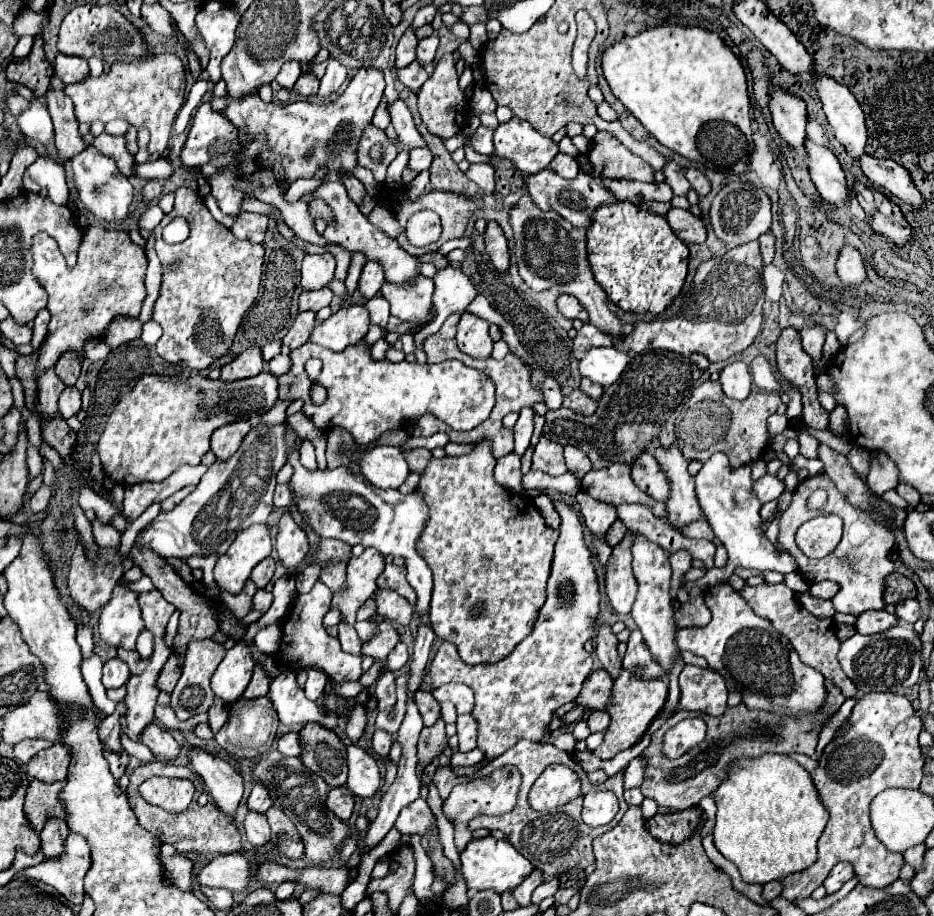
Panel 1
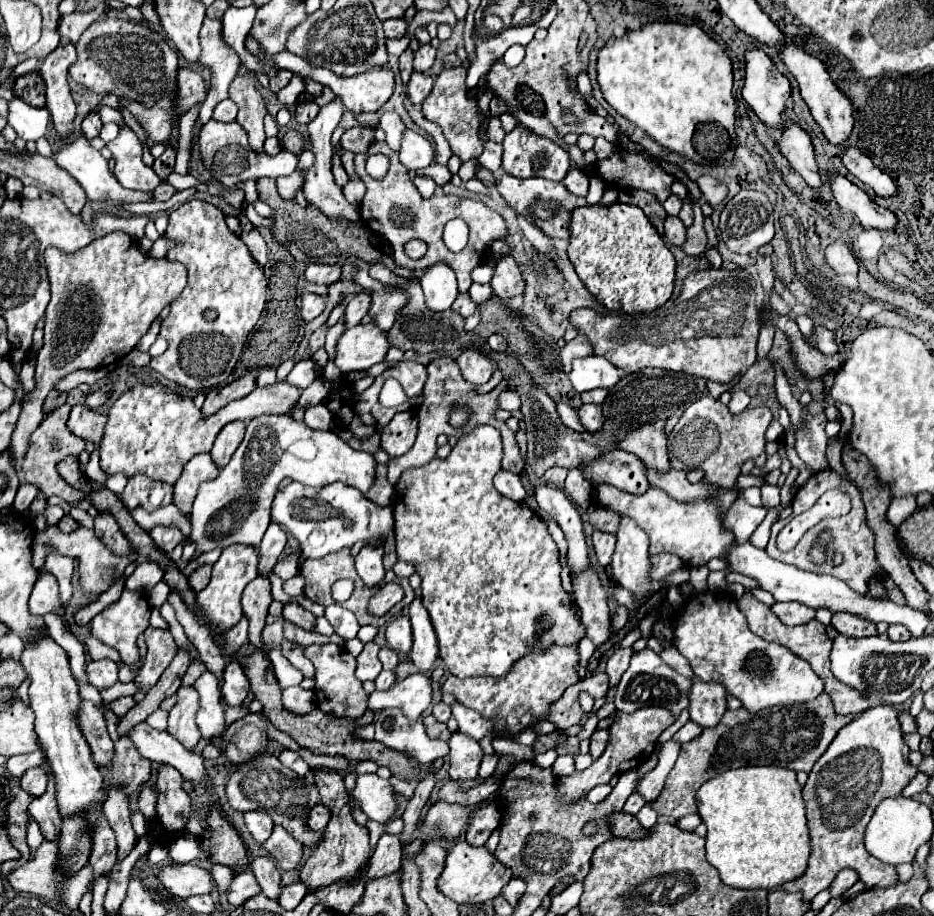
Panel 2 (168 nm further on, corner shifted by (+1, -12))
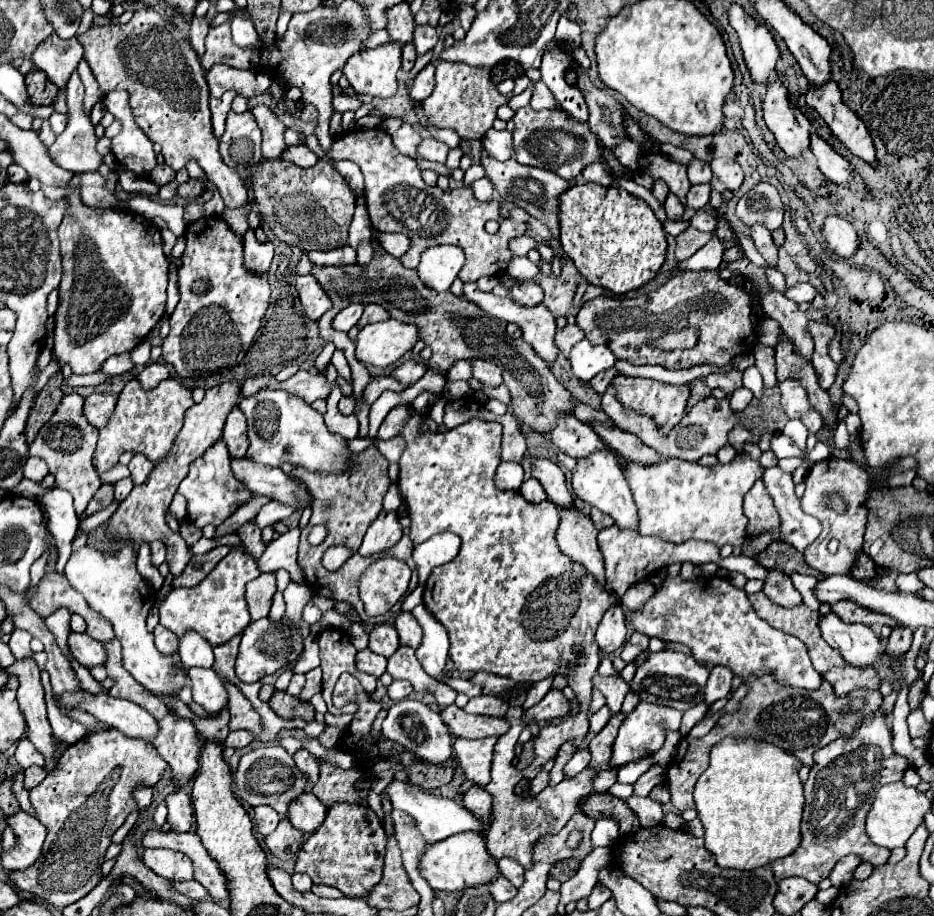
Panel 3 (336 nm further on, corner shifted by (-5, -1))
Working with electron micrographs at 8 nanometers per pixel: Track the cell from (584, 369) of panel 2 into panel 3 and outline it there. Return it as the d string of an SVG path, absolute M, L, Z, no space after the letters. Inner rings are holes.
M586 339L576 343L570 351L572 371L578 379L590 381L596 373L614 367L616 357L610 353L606 345L590 345Z

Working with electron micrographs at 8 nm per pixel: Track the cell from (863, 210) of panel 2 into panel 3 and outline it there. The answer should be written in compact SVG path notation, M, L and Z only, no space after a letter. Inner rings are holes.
M812 133L810 137L810 151L814 153L816 161L818 161L818 169L834 183L838 185L848 185L852 179L852 169L850 163L838 155L820 135Z

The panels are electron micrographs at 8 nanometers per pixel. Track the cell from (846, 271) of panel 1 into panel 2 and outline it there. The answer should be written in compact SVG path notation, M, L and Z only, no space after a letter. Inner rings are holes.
M836 240L826 248L826 260L830 268L840 276L858 276L858 262L842 240Z

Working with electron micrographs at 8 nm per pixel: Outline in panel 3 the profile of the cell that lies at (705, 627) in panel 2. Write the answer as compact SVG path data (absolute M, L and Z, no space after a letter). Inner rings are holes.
M668 575L662 587L658 587L640 609L624 609L624 613L634 625L634 631L656 637L664 643L686 645L702 665L726 665L740 677L748 677L758 669L772 669L780 683L802 689L818 689L822 683L822 675L812 667L806 645L762 621L752 611L746 593L736 589L728 579L714 575L684 581L680 575Z

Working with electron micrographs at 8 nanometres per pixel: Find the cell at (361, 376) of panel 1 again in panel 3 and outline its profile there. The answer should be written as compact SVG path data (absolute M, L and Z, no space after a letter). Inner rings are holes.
M406 361L406 363L402 363L398 369L392 371L392 377L396 377L398 381L402 381L402 383L406 383L406 385L414 385L424 373L426 373L426 365L424 365L424 363Z

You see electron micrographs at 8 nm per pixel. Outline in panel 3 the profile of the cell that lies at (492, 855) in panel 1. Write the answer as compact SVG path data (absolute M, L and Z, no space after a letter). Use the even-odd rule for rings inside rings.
M456 833L430 845L420 857L420 875L434 891L464 891L472 885L486 885L498 875L498 861L488 855L480 833Z

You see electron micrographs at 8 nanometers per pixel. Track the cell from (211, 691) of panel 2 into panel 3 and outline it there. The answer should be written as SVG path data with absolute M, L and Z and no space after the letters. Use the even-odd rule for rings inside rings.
M190 667L188 669L192 697L198 705L202 705L208 713L218 713L228 703L228 693L224 683L212 669Z

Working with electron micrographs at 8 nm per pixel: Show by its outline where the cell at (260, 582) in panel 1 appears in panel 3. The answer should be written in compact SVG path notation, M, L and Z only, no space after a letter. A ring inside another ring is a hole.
M262 573L246 585L246 601L250 609L252 621L268 615L272 605L272 595L276 593L276 577L274 573Z

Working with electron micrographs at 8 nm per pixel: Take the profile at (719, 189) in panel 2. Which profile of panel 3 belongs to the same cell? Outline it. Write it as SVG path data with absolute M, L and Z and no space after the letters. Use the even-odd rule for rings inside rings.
M728 157L712 159L710 167L712 167L714 177L720 179L726 185L726 189L730 189L734 193L740 189L742 181L744 181L744 173L742 173L742 167L734 159L728 159Z

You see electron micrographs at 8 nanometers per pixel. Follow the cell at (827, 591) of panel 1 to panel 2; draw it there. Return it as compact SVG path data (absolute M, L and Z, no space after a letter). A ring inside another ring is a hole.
M840 612L832 616L832 626L844 634L844 636L852 636L852 638L862 638L862 636L876 636L876 624L870 620L862 620L860 616L850 616L848 612Z

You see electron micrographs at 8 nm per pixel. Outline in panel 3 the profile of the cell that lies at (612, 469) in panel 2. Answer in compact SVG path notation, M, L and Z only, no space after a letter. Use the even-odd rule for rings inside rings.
M560 413L560 417L556 419L556 427L550 433L550 441L562 453L574 459L582 459L592 451L604 449L600 437L592 429L588 429L586 423L578 421L574 413Z

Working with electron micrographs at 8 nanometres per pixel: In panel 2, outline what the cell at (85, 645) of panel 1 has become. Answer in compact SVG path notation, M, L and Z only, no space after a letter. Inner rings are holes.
M42 572L42 574L38 576L38 580L36 580L36 584L34 584L34 588L32 588L29 597L28 607L32 614L40 614L40 616L44 616L44 614L48 614L48 612L58 614L58 616L64 620L66 630L70 632L70 626L72 626L72 624L66 620L66 612L64 612L64 608L62 608L62 604L60 604L58 580L56 580L56 576L54 576L52 572L48 572L48 574Z

